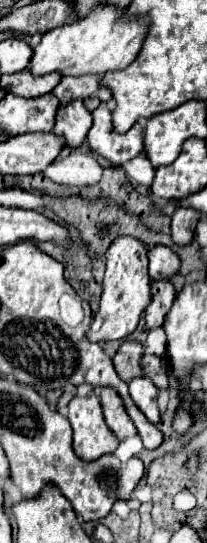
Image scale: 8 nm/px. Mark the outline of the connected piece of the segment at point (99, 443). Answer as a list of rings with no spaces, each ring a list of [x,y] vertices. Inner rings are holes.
[[[75,396],[67,410],[67,418],[73,426],[73,448],[79,458],[97,460],[103,454],[115,452],[119,440],[107,428],[97,396]]]

